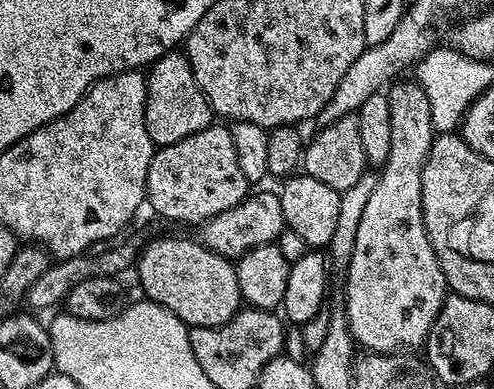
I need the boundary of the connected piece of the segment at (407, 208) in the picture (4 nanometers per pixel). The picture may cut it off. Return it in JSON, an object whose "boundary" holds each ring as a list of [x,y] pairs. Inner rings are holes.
{"boundary":[[[417,81],[403,82],[396,82],[386,92],[391,117],[389,129],[393,141],[389,145],[389,157],[383,162],[373,193],[366,202],[351,261],[345,267],[348,329],[354,342],[360,348],[363,346],[362,350],[367,353],[395,353],[400,349],[422,348],[427,342],[433,321],[449,294],[445,273],[427,236],[421,209],[421,173],[425,169],[425,161],[437,132],[429,113],[429,97],[425,97],[425,89],[421,89]]]}

